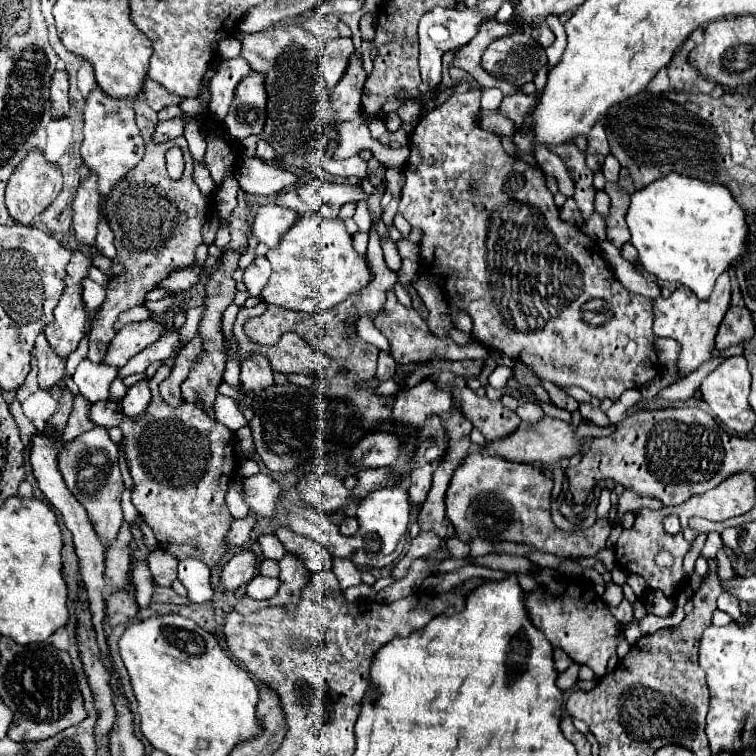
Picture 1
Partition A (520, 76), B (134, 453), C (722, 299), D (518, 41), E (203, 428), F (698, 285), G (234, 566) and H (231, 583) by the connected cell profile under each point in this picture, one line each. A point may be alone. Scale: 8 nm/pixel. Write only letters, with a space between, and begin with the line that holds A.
A D
B E
C
F
G H

